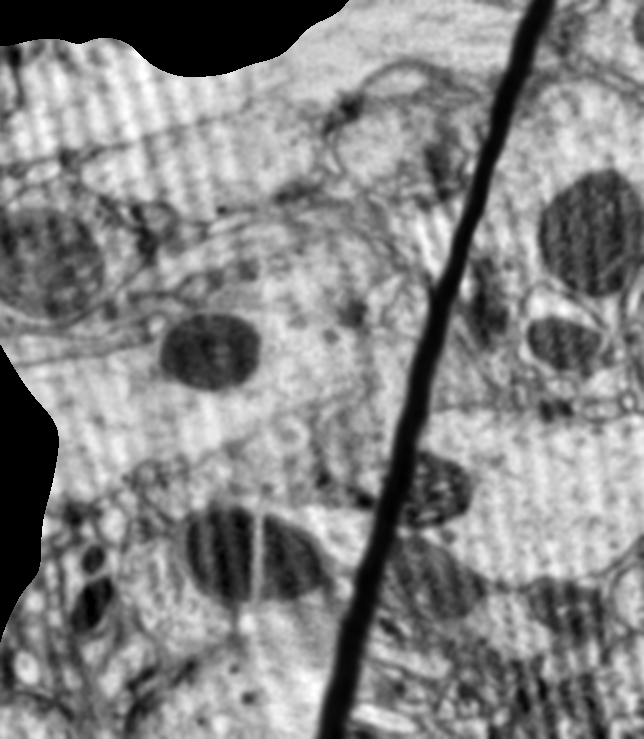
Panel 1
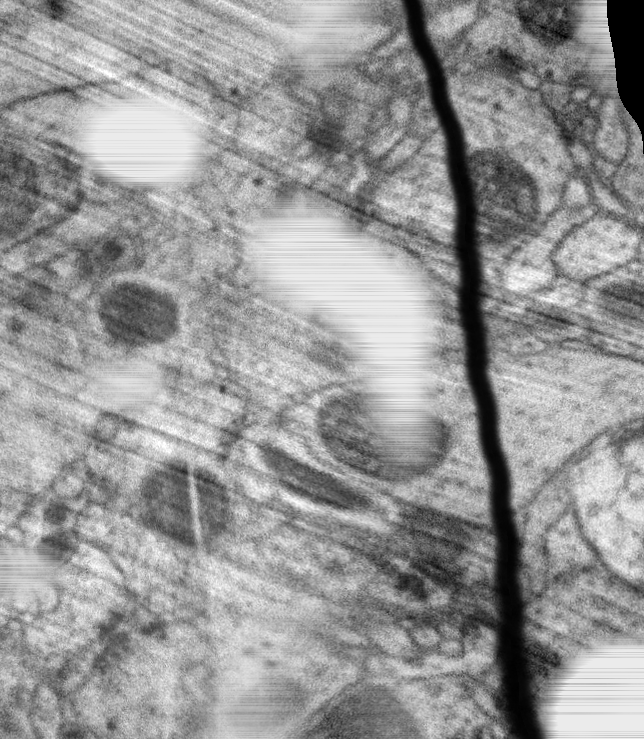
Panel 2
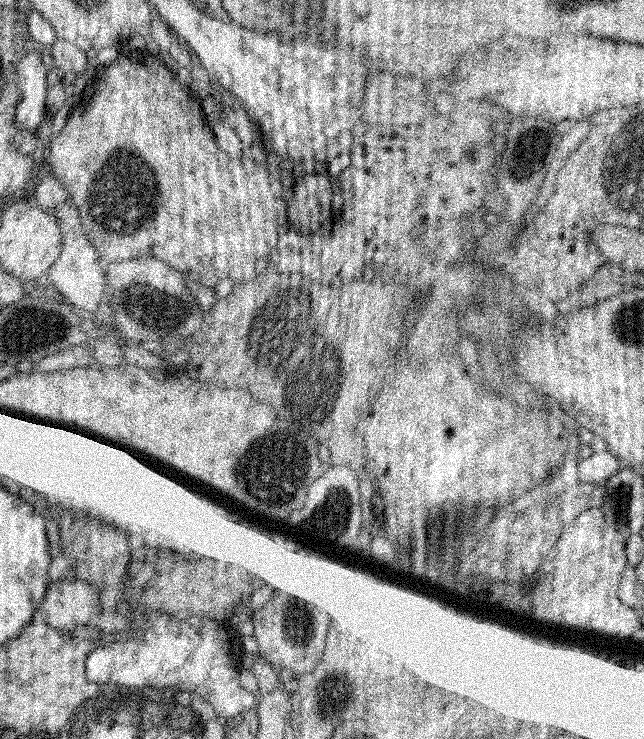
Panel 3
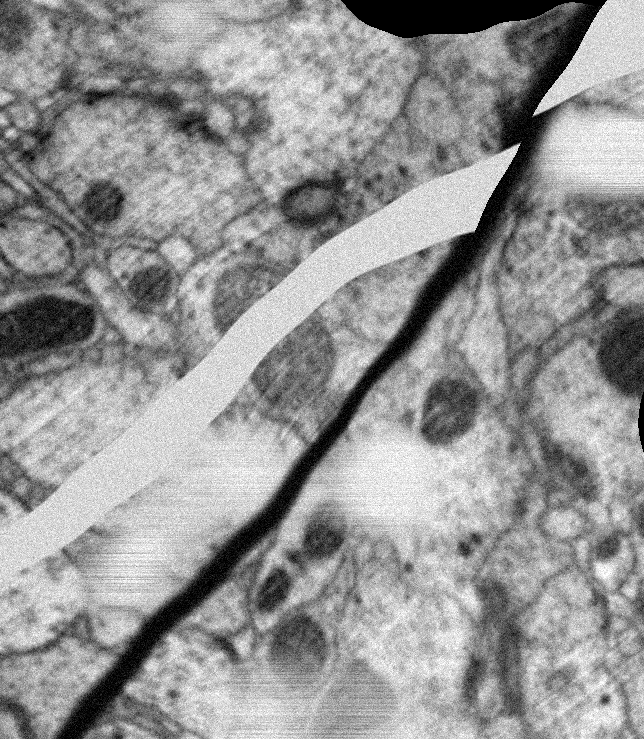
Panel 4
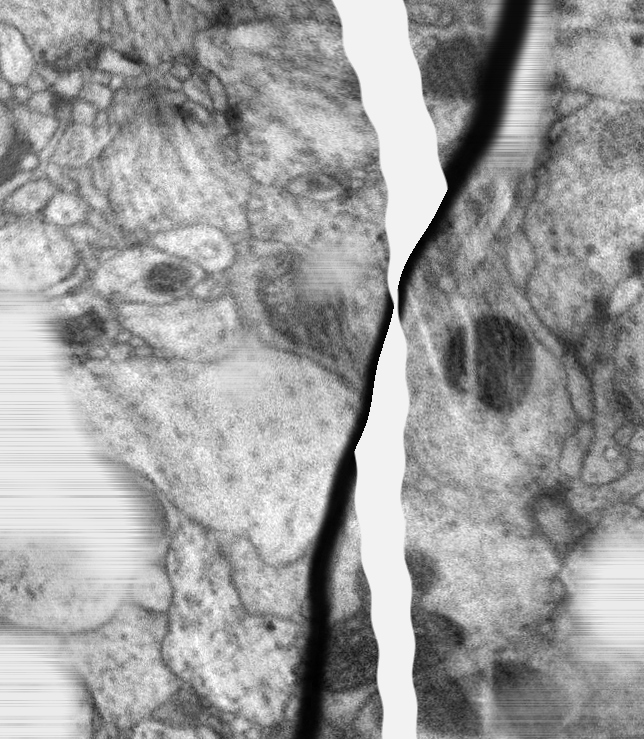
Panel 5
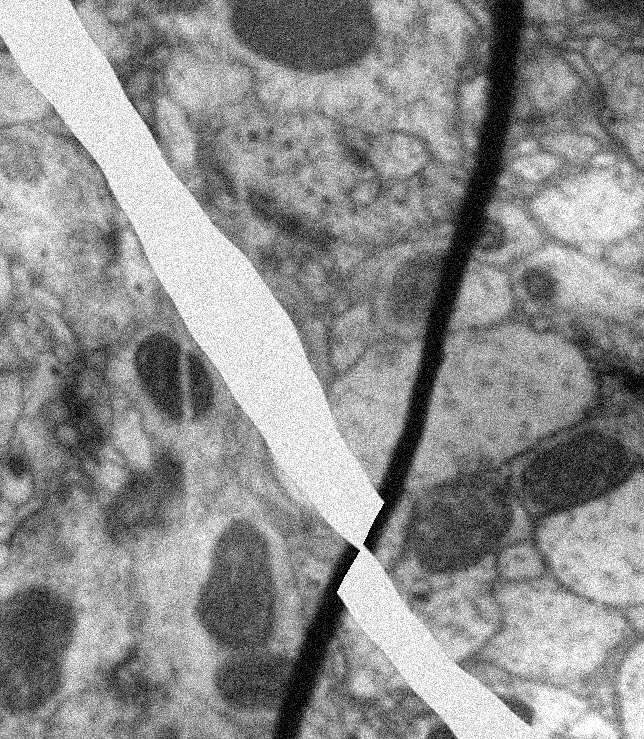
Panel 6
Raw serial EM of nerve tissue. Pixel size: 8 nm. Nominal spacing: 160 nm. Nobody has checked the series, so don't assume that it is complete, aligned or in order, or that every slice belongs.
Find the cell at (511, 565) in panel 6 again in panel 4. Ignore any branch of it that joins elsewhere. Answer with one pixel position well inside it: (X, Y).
(118, 630)

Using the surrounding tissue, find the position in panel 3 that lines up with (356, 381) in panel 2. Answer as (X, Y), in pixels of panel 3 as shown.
(280, 418)

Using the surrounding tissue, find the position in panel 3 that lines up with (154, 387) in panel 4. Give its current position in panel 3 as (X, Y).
(157, 394)

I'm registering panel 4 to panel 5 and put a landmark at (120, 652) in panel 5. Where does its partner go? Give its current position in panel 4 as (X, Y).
(76, 681)

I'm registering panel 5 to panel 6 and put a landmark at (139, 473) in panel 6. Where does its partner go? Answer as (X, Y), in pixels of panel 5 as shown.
(538, 473)

